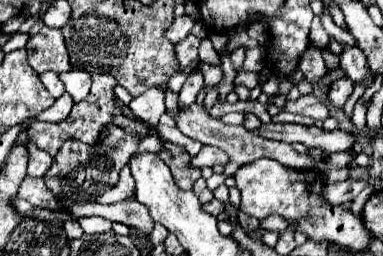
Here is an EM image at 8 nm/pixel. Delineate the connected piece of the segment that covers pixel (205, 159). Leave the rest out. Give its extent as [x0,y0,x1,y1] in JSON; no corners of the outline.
[189,146,227,168]

